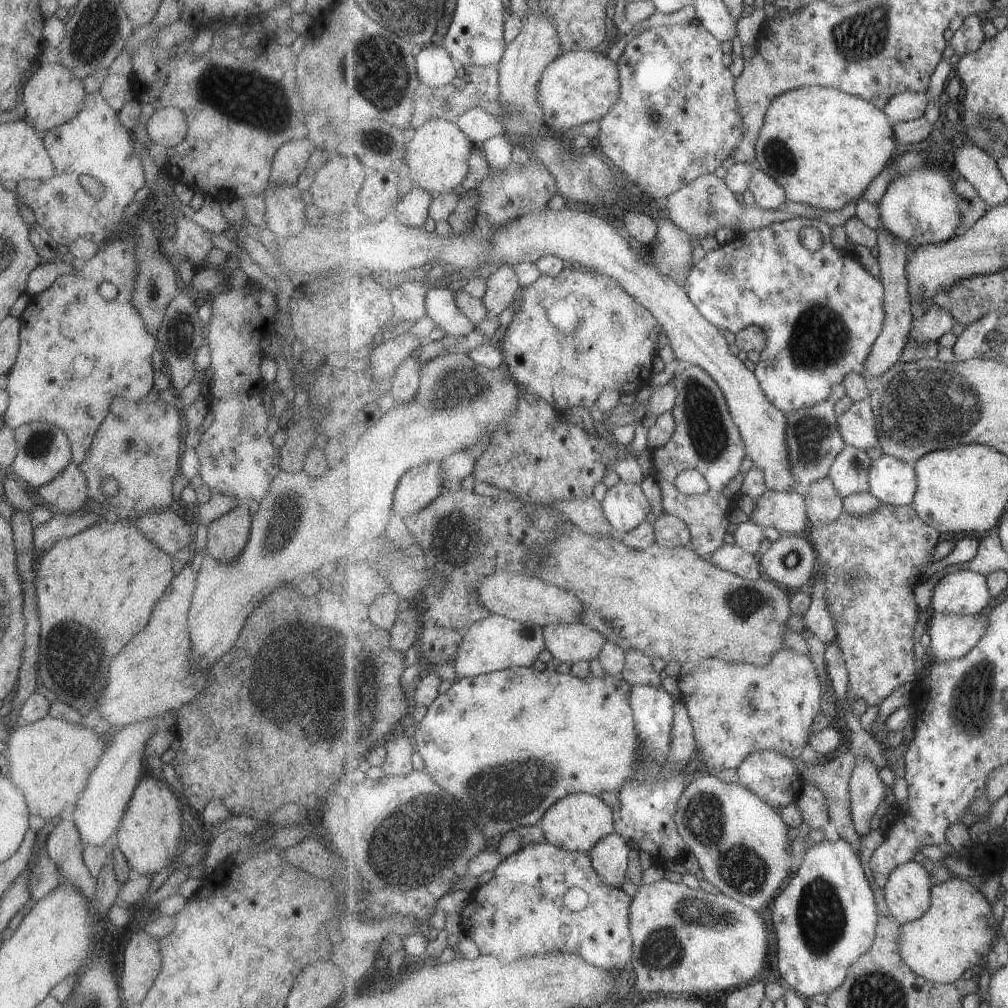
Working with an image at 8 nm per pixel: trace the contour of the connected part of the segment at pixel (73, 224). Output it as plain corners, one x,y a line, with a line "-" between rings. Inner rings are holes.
99,91
85,95
84,104
73,120
41,133
45,150
54,164
53,176
43,180
20,180
16,185
15,196
32,210
36,223
48,232
57,245
68,246
78,238
87,238
96,245
107,243
109,238
121,234
122,228
127,225
126,220
121,219
123,208
132,202
133,195
145,184
143,168
133,152
134,145
129,134
130,131
121,126
116,111
105,103
-
81,174
101,182
103,194
100,200
95,200
83,190
77,181

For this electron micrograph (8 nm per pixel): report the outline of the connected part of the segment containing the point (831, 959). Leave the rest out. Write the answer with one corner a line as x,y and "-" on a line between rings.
839,838
837,842
823,840
810,846
798,870
774,898
772,920
776,931
778,970
785,982
809,999
815,994
830,995
837,990
848,978
852,964
876,942
876,930
880,923
873,888
851,844

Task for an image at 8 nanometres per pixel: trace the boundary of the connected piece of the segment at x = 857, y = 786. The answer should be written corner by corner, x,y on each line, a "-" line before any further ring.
864,754
864,759
855,767
850,780
852,817
860,836
871,832
871,820
879,804
885,800
887,786
879,771
871,756

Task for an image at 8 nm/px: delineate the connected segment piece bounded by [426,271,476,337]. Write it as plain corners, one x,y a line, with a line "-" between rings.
447,271
445,279
432,284
426,296
426,309
435,326
445,330
449,335
464,337
476,329
476,324
458,307
458,291
453,292
440,286
450,276
450,271

